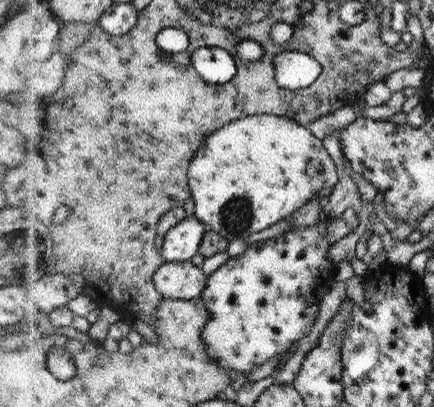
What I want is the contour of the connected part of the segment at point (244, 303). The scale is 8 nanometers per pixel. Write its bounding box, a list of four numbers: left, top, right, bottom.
[201,215,335,374]

